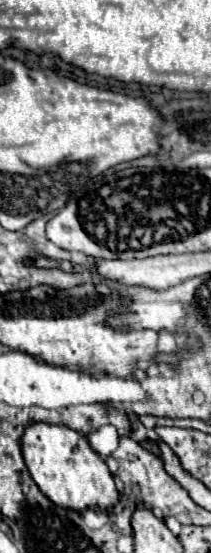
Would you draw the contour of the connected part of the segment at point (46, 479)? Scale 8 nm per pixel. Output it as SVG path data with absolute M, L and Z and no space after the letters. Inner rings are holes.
M29 425L21 435L21 453L33 481L55 505L63 509L83 511L99 507L101 511L107 511L119 501L119 491L105 461L91 449L91 445L87 445L85 435L65 425Z

